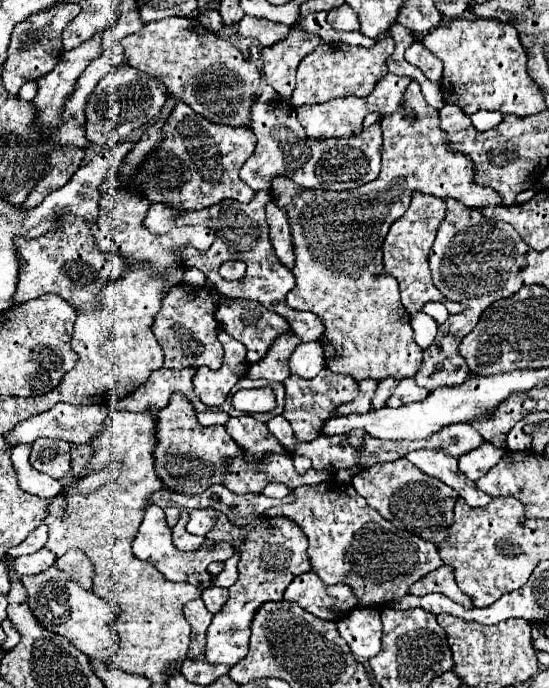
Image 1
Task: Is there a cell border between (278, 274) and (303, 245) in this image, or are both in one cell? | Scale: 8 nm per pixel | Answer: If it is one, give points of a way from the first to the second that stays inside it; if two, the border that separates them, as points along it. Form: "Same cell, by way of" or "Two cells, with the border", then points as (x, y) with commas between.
Two cells, with the border (292, 270), (295, 277), (295, 287), (289, 290), (286, 297), (286, 305), (294, 311), (307, 311), (315, 315)

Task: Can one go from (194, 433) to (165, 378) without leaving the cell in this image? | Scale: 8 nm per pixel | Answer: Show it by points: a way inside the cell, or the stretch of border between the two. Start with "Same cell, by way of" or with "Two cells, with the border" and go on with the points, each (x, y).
Two cells, with the border (156, 413), (170, 403), (170, 397), (173, 395), (173, 392), (187, 395), (194, 404), (197, 413)

